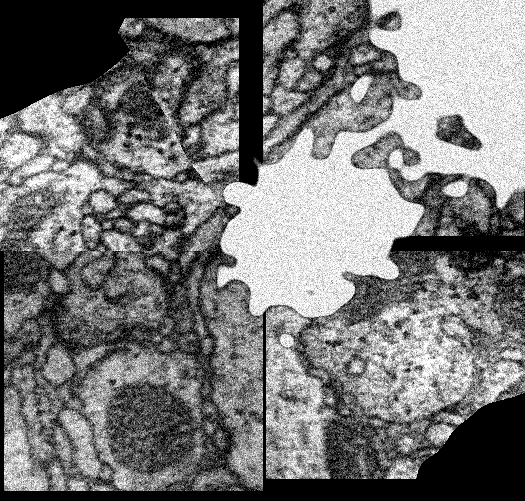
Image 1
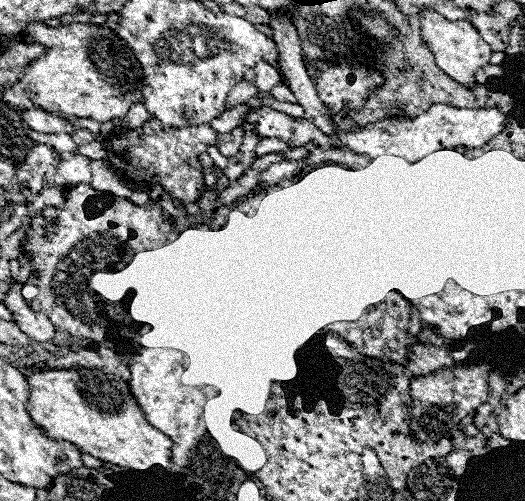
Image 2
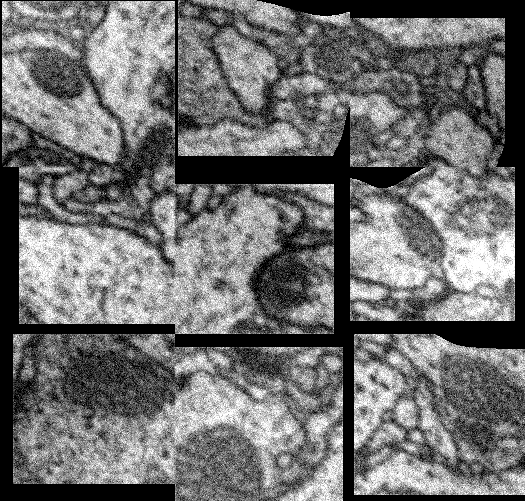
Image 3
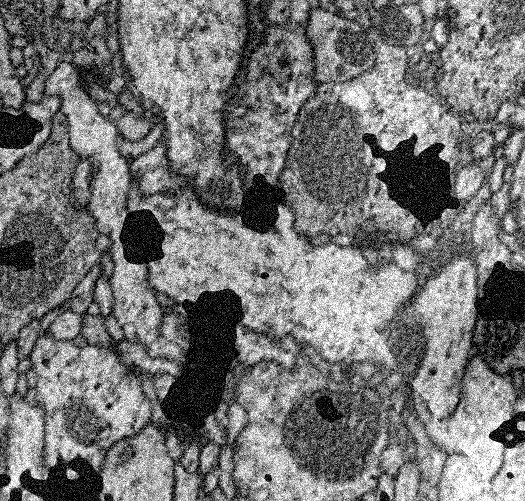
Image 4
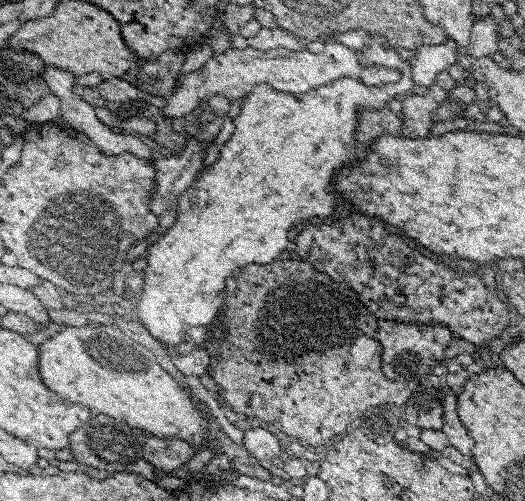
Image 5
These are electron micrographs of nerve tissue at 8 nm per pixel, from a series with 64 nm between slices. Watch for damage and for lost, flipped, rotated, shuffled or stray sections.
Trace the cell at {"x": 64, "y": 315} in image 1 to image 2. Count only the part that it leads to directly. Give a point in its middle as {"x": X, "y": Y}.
{"x": 151, "y": 156}

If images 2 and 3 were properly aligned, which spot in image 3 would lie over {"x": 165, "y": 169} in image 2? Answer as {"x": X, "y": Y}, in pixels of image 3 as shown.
{"x": 286, "y": 365}

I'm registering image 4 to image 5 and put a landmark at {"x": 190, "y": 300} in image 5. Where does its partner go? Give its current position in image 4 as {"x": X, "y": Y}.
{"x": 341, "y": 277}

